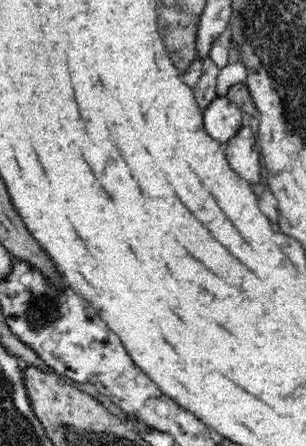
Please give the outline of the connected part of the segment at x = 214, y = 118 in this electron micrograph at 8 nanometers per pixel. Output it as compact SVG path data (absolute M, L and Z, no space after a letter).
M227 96L216 97L203 110L206 132L223 144L240 130L245 121L246 117L240 107L232 103Z

